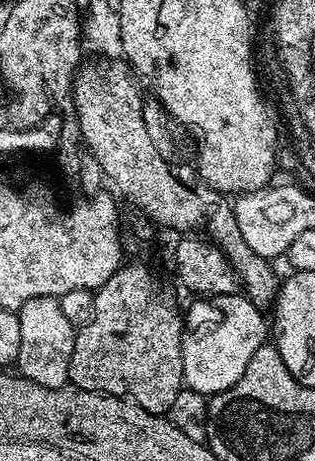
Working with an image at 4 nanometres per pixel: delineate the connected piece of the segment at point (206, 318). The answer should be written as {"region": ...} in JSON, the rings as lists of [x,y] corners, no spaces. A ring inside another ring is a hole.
{"region":[[[235,292],[232,294],[215,294],[209,300],[198,300],[190,311],[185,311],[184,314],[184,329],[182,332],[182,381],[185,389],[195,390],[207,396],[213,396],[224,392],[228,388],[232,388],[232,384],[236,384],[236,380],[240,380],[240,376],[244,376],[244,368],[248,368],[248,360],[252,360],[252,355],[255,354],[256,348],[260,348],[268,338],[268,318],[256,304],[252,304],[249,298],[241,293]]]}

